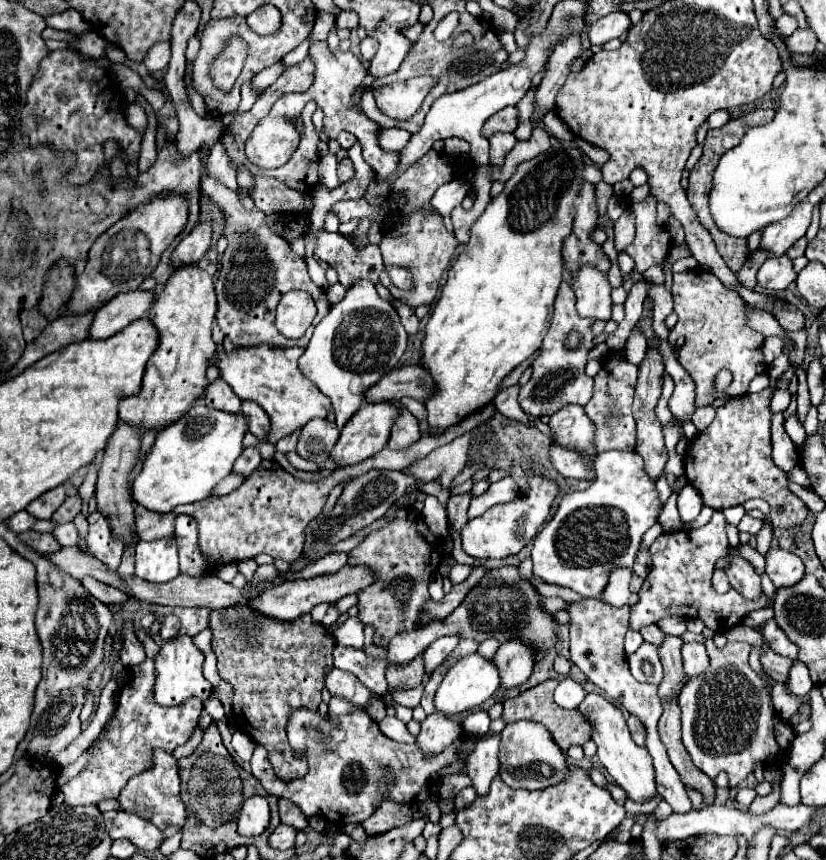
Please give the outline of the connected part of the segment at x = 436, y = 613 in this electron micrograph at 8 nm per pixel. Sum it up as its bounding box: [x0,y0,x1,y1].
[423,567,485,623]

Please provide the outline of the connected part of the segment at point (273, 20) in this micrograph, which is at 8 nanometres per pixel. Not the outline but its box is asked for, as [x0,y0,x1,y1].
[247,5,281,35]

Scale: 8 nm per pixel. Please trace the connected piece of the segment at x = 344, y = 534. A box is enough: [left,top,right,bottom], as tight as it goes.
[303,469,413,565]

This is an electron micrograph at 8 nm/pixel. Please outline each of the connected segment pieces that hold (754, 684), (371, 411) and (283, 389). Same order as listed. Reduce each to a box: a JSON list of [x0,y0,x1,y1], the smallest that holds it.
[[679,639,795,787],[331,403,397,467],[209,347,329,443]]

